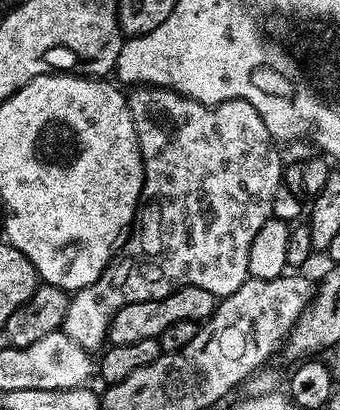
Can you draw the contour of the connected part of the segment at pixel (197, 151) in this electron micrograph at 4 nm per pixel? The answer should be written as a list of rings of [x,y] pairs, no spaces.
[[[135,86],[130,89],[127,96],[127,105],[131,107],[131,117],[135,123],[135,133],[139,143],[139,153],[143,159],[143,192],[139,195],[137,227],[130,233],[129,239],[126,241],[126,244],[128,243],[128,256],[124,260],[119,258],[108,264],[107,269],[97,278],[97,282],[80,288],[71,296],[69,310],[65,314],[65,322],[61,329],[74,344],[92,354],[98,353],[108,343],[109,322],[117,314],[117,310],[121,310],[133,302],[149,302],[157,298],[165,298],[169,294],[189,286],[209,290],[209,294],[213,294],[217,298],[241,290],[243,283],[249,279],[249,250],[253,246],[253,240],[257,238],[257,232],[265,226],[265,222],[272,219],[274,195],[277,194],[279,186],[284,183],[285,160],[283,164],[278,150],[275,149],[277,141],[272,132],[267,129],[267,121],[264,116],[248,100],[226,100],[224,104],[212,106],[191,100],[188,96],[171,91],[170,88]]]

